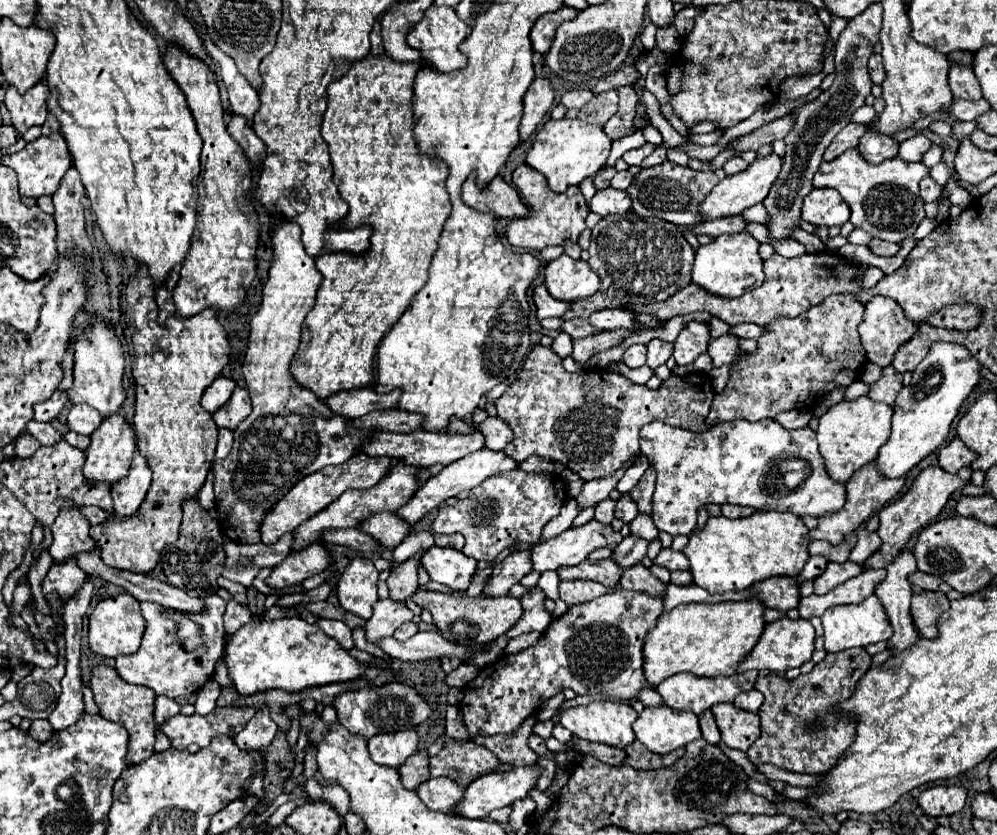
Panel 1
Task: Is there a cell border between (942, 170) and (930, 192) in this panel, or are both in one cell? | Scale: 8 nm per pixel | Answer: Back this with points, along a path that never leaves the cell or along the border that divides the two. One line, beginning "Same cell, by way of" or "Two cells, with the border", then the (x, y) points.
Two cells, with the border (929, 175), (931, 176), (931, 178), (933, 178), (933, 180), (935, 180), (935, 182), (937, 182), (937, 184), (940, 184), (942, 187)

